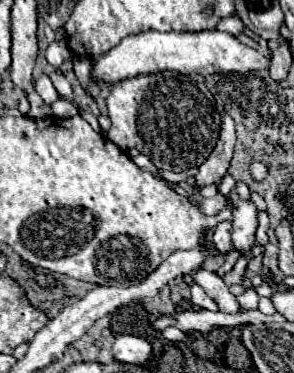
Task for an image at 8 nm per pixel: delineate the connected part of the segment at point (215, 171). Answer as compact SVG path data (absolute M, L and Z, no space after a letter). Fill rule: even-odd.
M223 114L221 136L217 140L217 146L209 154L209 158L199 166L199 172L195 174L195 190L221 182L221 178L227 174L233 156L233 146L235 146L235 126L229 114Z

